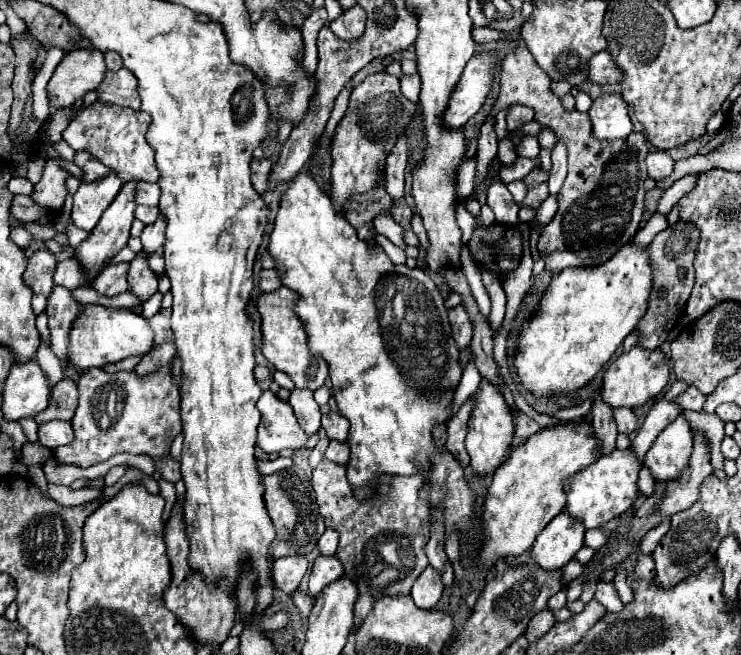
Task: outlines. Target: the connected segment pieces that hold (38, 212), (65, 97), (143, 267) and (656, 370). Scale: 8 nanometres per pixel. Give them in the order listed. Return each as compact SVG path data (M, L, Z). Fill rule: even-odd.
M14 195L10 213L12 213L18 221L22 221L22 223L46 219L46 221L50 221L52 225L58 225L64 211L48 211L48 209L40 207L36 201L32 201L32 197L26 197L26 195Z
M74 49L54 69L46 93L50 107L70 107L86 93L94 91L104 79L104 55L98 49Z
M138 253L138 257L130 263L130 271L128 271L128 291L134 293L140 303L144 303L148 297L152 297L158 289L158 279L152 273L152 269L146 265L144 261L146 253Z
M634 345L628 353L622 353L616 361L612 361L604 373L602 399L612 407L638 407L648 399L656 397L668 383L670 377L670 359L660 349L644 349L642 345Z

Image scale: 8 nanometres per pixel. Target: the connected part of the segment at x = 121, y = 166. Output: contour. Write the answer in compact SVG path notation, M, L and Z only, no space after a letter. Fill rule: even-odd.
M94 103L80 111L78 117L62 133L62 139L74 149L84 151L88 149L98 157L110 171L118 173L118 177L126 183L132 179L138 181L158 181L156 165L154 165L154 149L146 141L150 119L144 111L134 111L128 107L110 107Z

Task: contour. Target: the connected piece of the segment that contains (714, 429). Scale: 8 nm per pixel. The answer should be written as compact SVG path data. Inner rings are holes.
M682 411L686 421L690 423L692 433L702 433L710 447L710 463L714 469L724 469L724 455L720 451L720 443L724 439L724 421L716 413L706 411Z

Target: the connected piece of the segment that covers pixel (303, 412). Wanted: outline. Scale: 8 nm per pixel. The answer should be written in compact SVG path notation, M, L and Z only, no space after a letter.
M292 389L292 391L290 391L290 397L288 397L288 403L292 405L300 427L302 427L308 435L318 433L322 413L320 413L318 403L316 403L314 397L312 397L312 391L310 391L310 389Z

